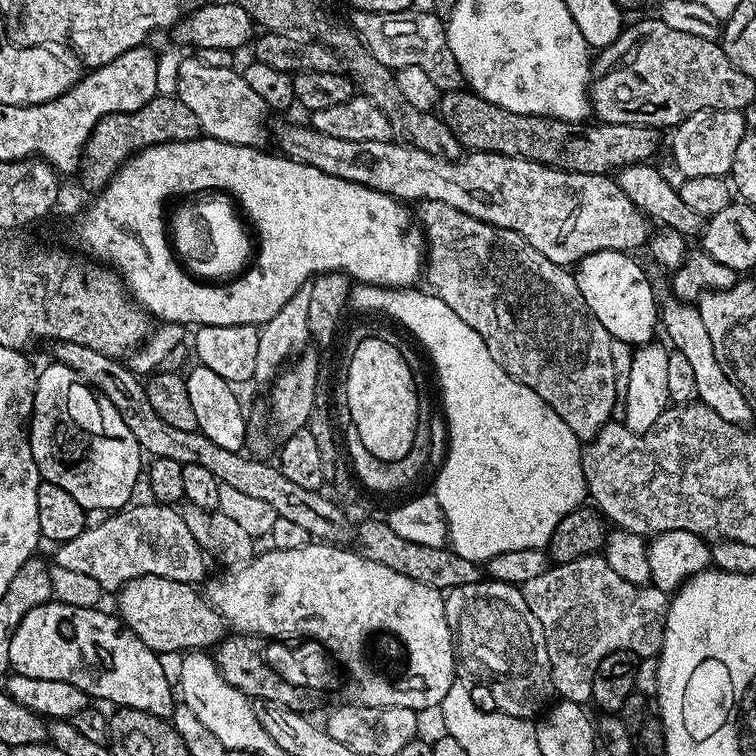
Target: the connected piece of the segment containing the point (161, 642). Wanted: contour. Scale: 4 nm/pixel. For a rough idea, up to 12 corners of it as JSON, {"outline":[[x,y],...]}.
{"outline":[[174,578],[119,589],[118,615],[150,651],[208,650],[218,609]]}

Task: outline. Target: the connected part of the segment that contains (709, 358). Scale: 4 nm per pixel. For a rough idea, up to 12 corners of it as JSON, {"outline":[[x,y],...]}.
{"outline":[[662,304],[671,347],[686,354],[699,403],[747,425],[754,409],[714,358],[699,307]]}

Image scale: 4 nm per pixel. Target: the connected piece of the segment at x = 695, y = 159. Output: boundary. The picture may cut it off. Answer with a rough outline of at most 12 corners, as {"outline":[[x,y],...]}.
{"outline":[[704,109],[674,128],[684,178],[727,177],[744,133],[738,109]]}

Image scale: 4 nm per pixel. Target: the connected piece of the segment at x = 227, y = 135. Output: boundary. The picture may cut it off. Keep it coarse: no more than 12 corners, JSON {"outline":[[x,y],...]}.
{"outline":[[184,58],[175,95],[204,136],[260,146],[270,109],[232,68]]}

